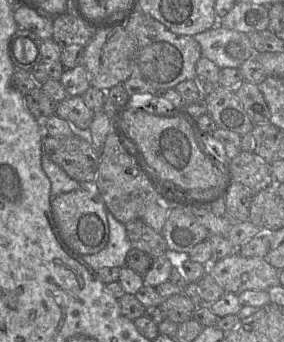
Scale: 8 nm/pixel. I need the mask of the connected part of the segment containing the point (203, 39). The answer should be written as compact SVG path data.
M218 24L195 34L193 39L200 46L202 57L212 61L220 69L238 69L255 54L248 34L229 30Z

